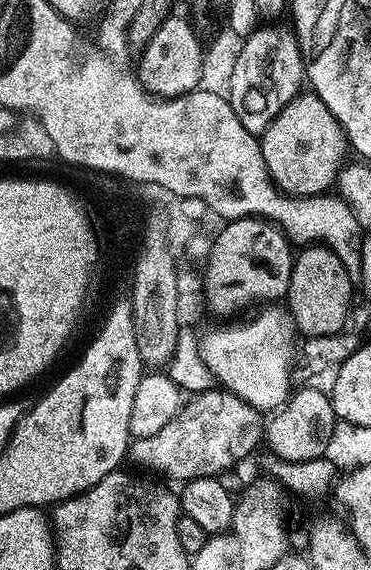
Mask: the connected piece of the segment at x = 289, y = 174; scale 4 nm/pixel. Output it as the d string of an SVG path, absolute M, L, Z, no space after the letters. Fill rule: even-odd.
M311 90L287 102L259 136L269 179L287 196L320 196L334 185L337 169L346 159L347 141L341 124Z

